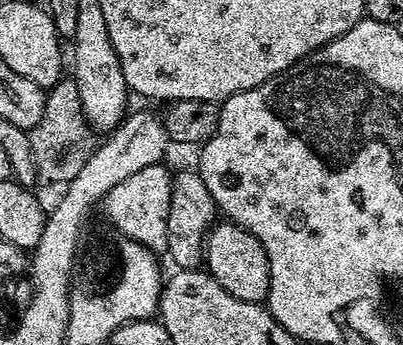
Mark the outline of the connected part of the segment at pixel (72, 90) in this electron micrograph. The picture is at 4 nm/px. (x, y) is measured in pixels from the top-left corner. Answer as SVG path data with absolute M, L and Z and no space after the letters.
M63 78L48 89L44 118L40 118L40 122L36 122L36 126L29 129L32 162L36 164L39 181L47 180L50 184L65 185L72 178L76 178L80 166L88 162L96 147L96 132L85 118L79 119L81 116L80 90L73 78Z

